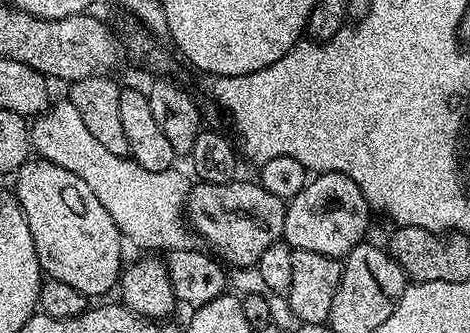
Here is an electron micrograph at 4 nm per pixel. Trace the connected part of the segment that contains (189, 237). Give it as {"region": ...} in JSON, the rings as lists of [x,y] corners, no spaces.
{"region":[[[62,99],[57,105],[58,102],[30,125],[33,152],[43,161],[51,161],[56,163],[56,167],[64,167],[64,171],[72,171],[72,175],[80,175],[80,179],[92,187],[96,199],[104,203],[104,211],[112,215],[116,227],[129,244],[131,241],[136,248],[142,249],[138,251],[183,249],[211,252],[210,242],[191,231],[184,220],[186,199],[192,188],[189,176],[186,178],[184,174],[178,173],[177,168],[148,171],[130,157],[112,155],[112,151],[92,139],[88,127],[84,127],[80,120],[80,111],[72,107],[69,99]]]}

